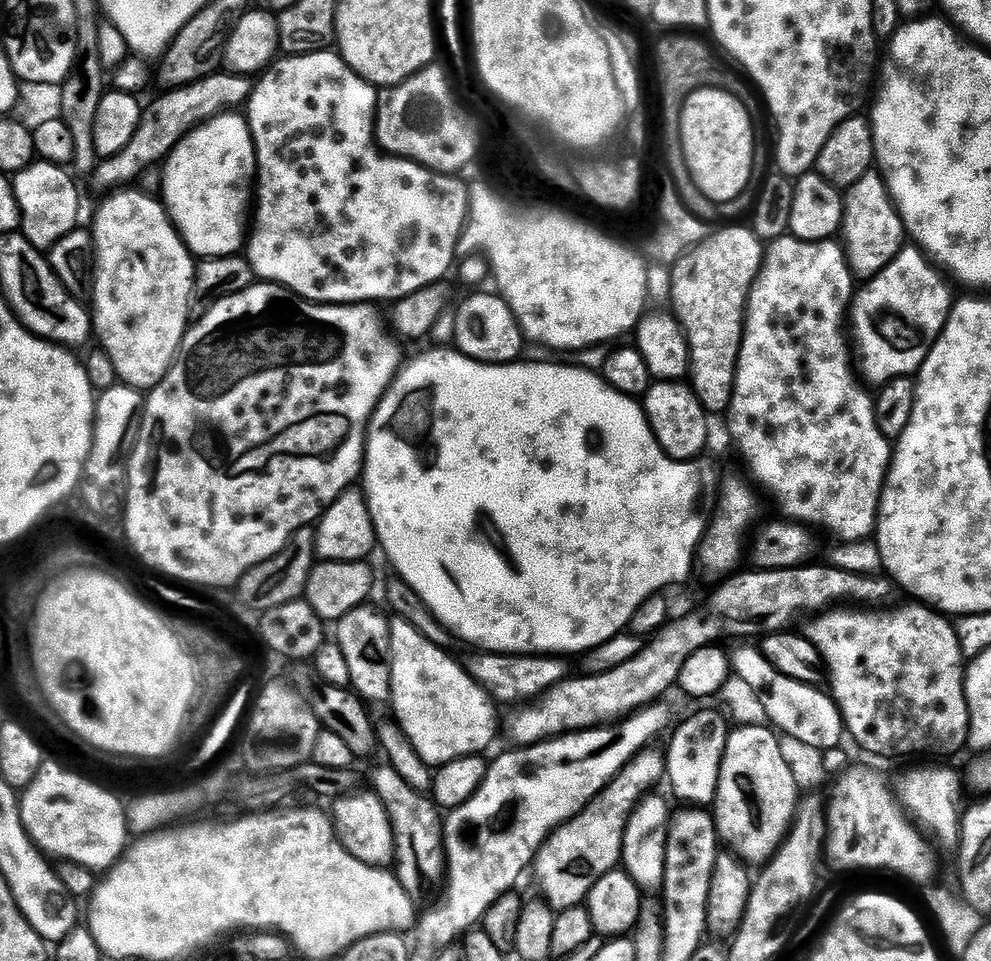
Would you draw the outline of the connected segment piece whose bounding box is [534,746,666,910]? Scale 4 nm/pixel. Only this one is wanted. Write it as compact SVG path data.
M649 746L632 759L573 820L549 836L534 861L536 884L543 903L553 910L573 908L587 901L590 890L621 863L628 819L654 784L666 776L666 756Z

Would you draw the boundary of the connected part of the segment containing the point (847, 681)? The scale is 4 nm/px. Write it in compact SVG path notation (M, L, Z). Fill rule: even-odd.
M919 602L909 603L909 608L898 608L894 612L888 610L829 610L817 615L806 629L808 641L815 646L818 654L824 659L827 679L832 679L830 695L840 708L841 718L847 735L857 740L868 752L876 756L924 756L920 758L944 758L955 752L965 751L968 742L968 703L964 693L964 673L966 659L959 648L956 625L947 615L941 614L935 608L927 607Z

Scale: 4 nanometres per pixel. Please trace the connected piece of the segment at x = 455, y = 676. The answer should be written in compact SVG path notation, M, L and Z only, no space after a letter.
M399 618L391 621L390 646L392 647L392 698L390 708L396 711L395 723L406 734L406 738L418 750L418 754L429 766L439 766L454 758L484 754L497 743L496 711L497 705L491 696L484 691L467 667L452 657L451 651L434 646L410 622Z

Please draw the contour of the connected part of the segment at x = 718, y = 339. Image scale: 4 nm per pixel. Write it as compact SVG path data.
M724 226L721 232L713 231L707 240L697 244L695 248L689 250L685 256L671 265L672 272L672 304L676 307L674 311L675 319L679 320L681 328L684 330L684 337L688 339L688 359L690 361L690 383L694 394L698 398L698 402L702 402L705 412L709 414L727 413L732 395L734 394L734 382L736 381L736 367L738 366L738 358L740 357L740 347L742 346L742 338L744 337L744 317L748 306L748 295L752 289L753 282L756 281L756 276L760 272L760 263L764 261L766 251L765 245L756 237L755 232L751 227L732 228L736 226Z

